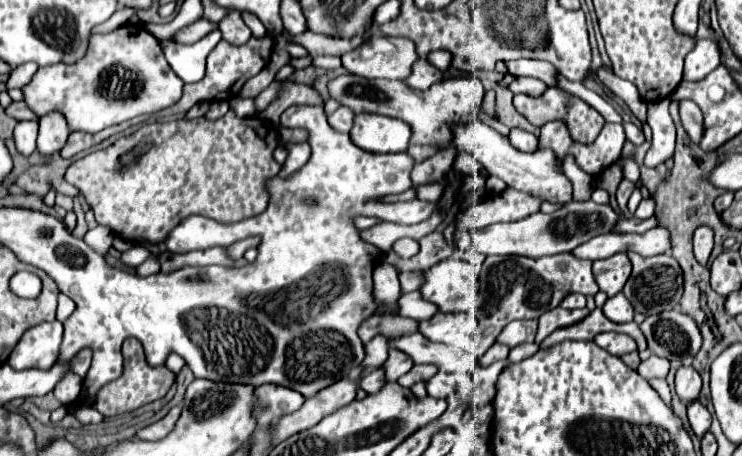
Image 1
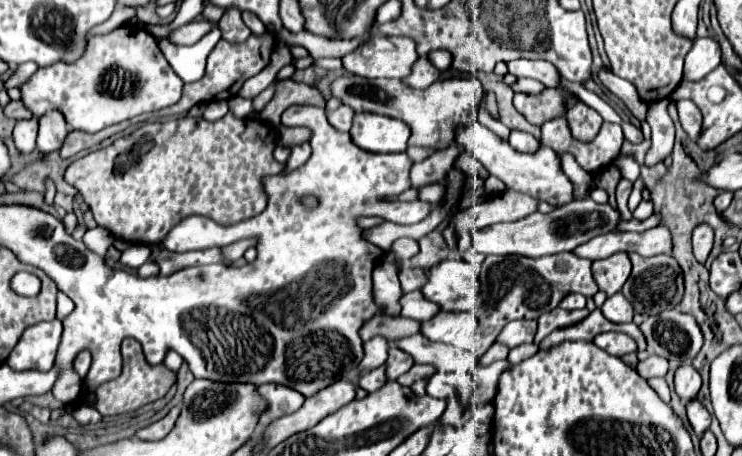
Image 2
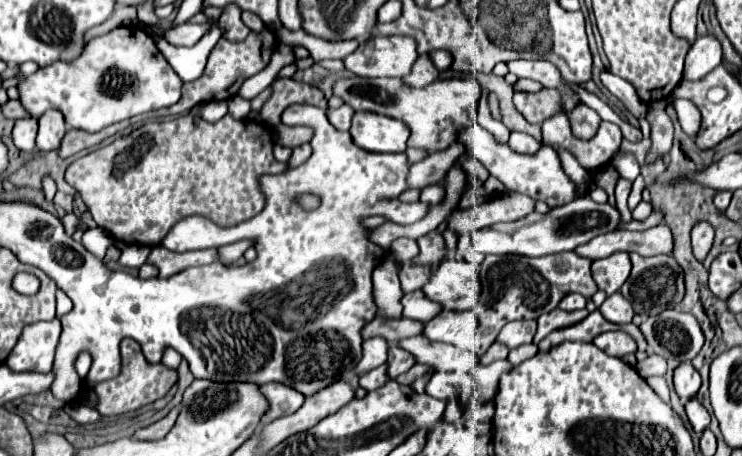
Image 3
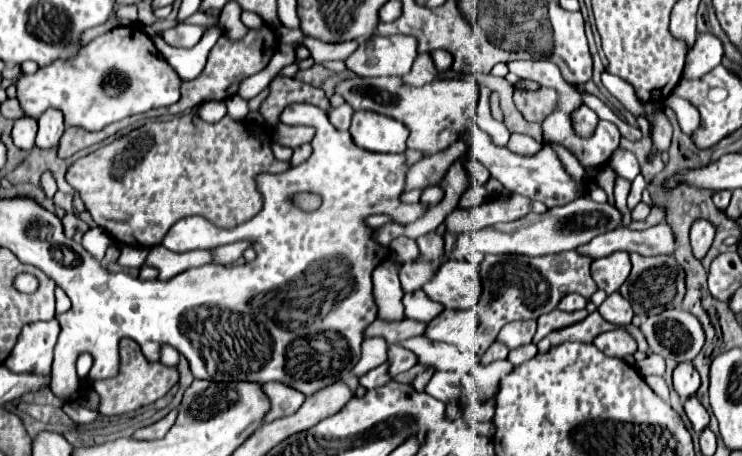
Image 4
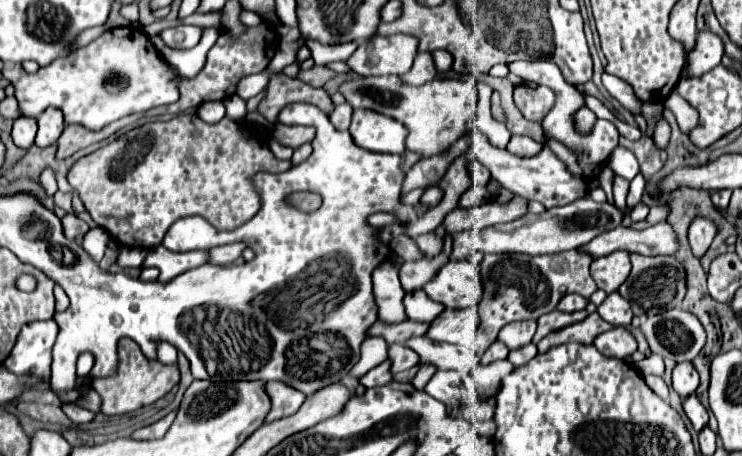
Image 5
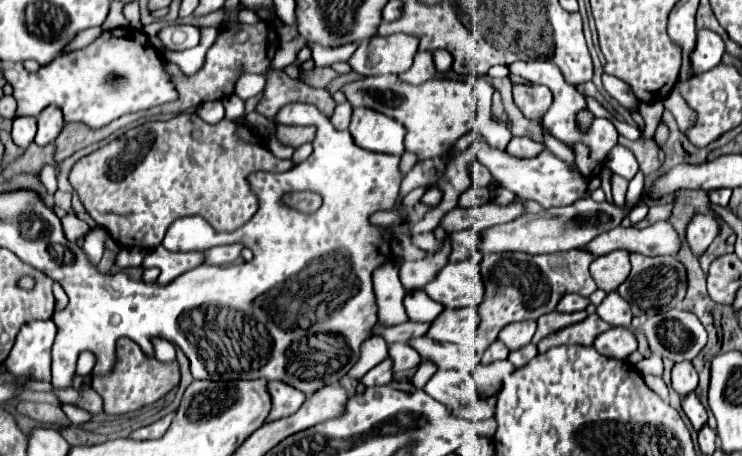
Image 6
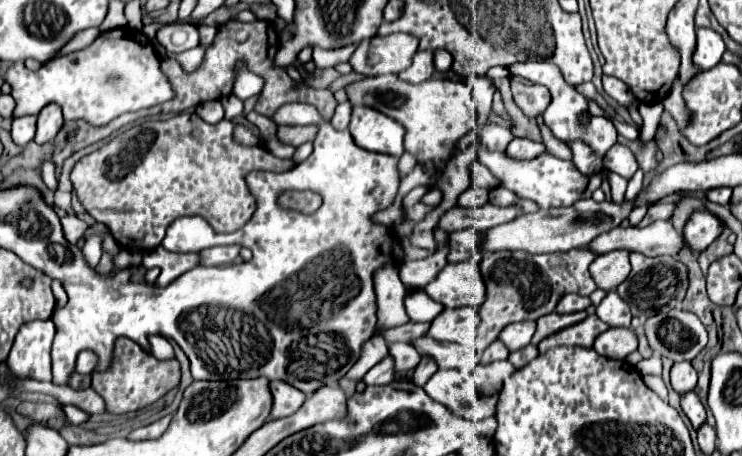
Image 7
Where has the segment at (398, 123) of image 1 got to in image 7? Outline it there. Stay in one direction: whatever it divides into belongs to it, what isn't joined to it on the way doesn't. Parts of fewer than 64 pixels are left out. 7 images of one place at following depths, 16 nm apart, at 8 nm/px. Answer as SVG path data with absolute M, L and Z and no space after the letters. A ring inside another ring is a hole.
M354 108L350 134L360 148L392 156L404 154L404 126L372 108Z

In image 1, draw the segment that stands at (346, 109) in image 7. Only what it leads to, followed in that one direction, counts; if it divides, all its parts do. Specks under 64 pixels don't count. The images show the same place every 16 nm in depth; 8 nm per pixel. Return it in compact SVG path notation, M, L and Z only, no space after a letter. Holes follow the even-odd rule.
M340 106L334 114L328 116L328 122L330 122L330 126L332 126L334 130L338 130L338 132L350 132L350 128L352 128L352 124L354 124L354 112L352 112L350 108Z

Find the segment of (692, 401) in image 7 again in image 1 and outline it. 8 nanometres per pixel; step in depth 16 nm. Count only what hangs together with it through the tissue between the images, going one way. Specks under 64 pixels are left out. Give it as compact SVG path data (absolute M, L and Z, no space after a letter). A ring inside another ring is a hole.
M700 402L688 404L688 420L690 420L690 426L698 438L702 438L710 430L710 424L712 424L710 412Z

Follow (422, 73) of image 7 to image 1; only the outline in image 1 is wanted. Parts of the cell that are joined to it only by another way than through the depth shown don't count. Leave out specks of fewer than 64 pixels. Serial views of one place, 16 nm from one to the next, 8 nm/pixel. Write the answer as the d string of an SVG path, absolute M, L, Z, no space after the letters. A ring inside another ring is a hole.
M418 60L412 68L412 74L404 82L416 90L428 90L432 84L440 80L442 80L442 72L438 68L434 68L426 60Z

